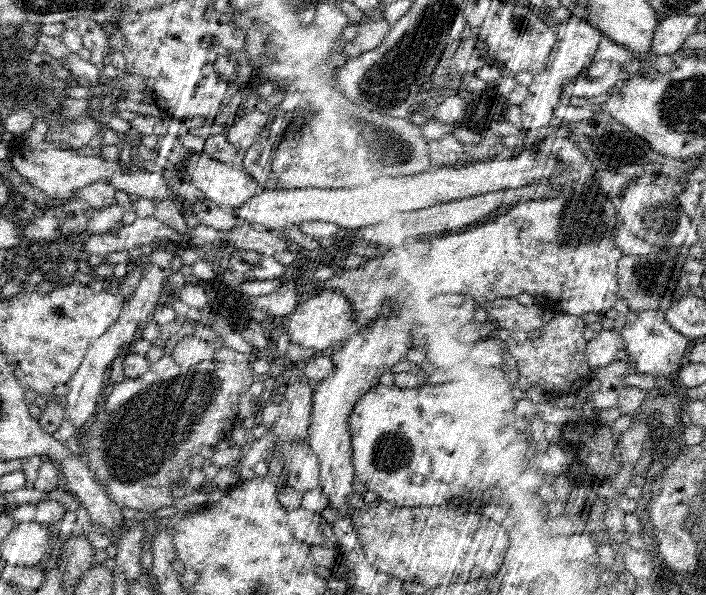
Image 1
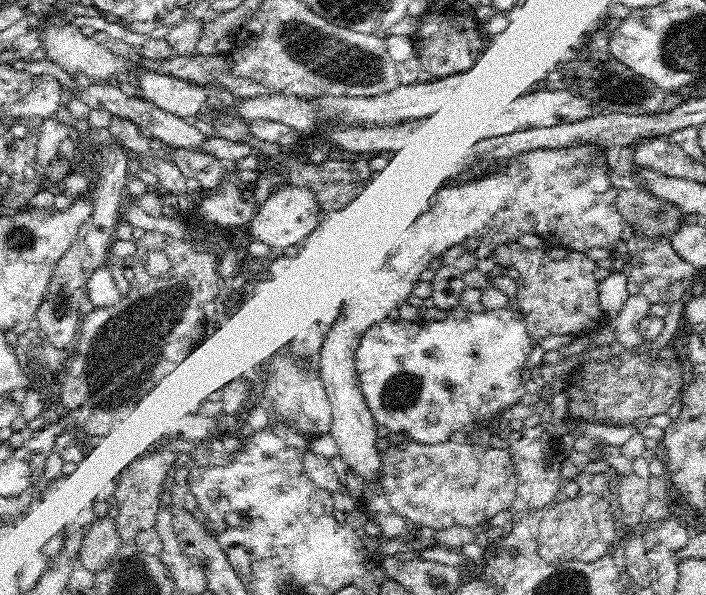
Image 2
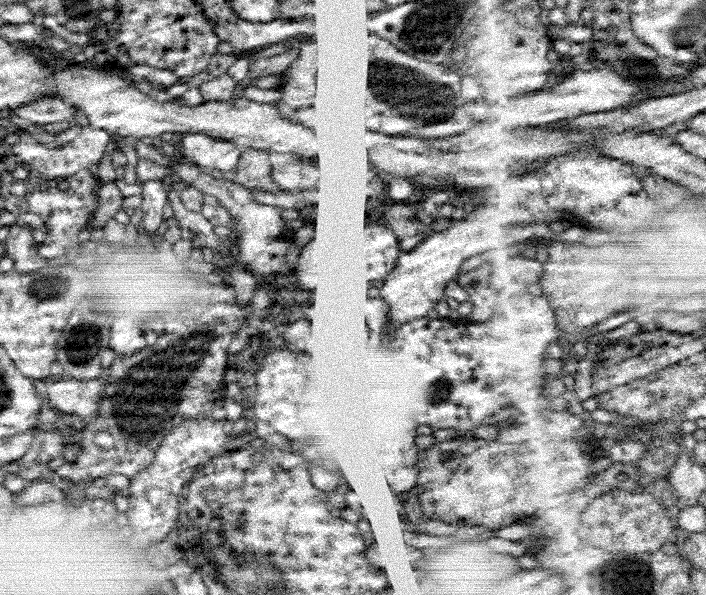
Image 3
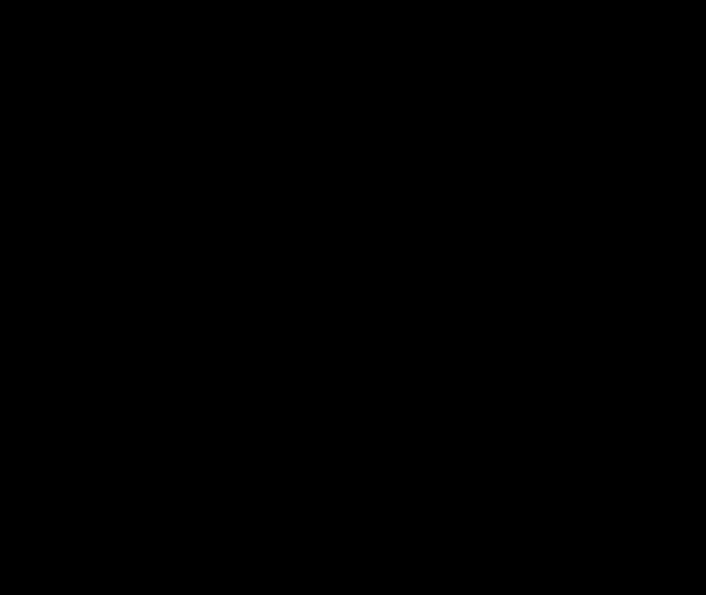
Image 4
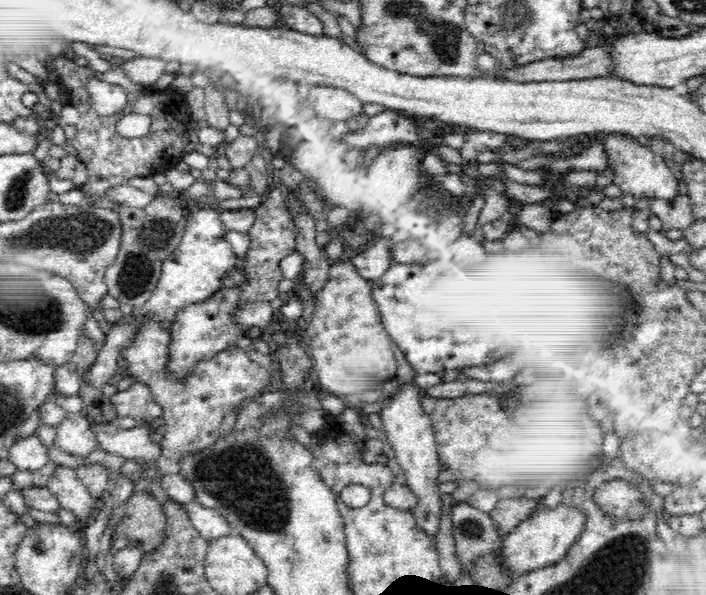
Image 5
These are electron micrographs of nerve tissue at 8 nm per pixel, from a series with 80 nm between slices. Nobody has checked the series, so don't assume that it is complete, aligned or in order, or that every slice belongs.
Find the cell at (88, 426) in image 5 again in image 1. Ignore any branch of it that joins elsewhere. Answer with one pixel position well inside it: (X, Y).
(27, 544)

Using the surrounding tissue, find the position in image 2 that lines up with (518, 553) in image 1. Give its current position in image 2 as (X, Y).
(531, 483)

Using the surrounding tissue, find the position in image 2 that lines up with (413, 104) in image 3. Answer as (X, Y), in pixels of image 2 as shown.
(340, 67)

